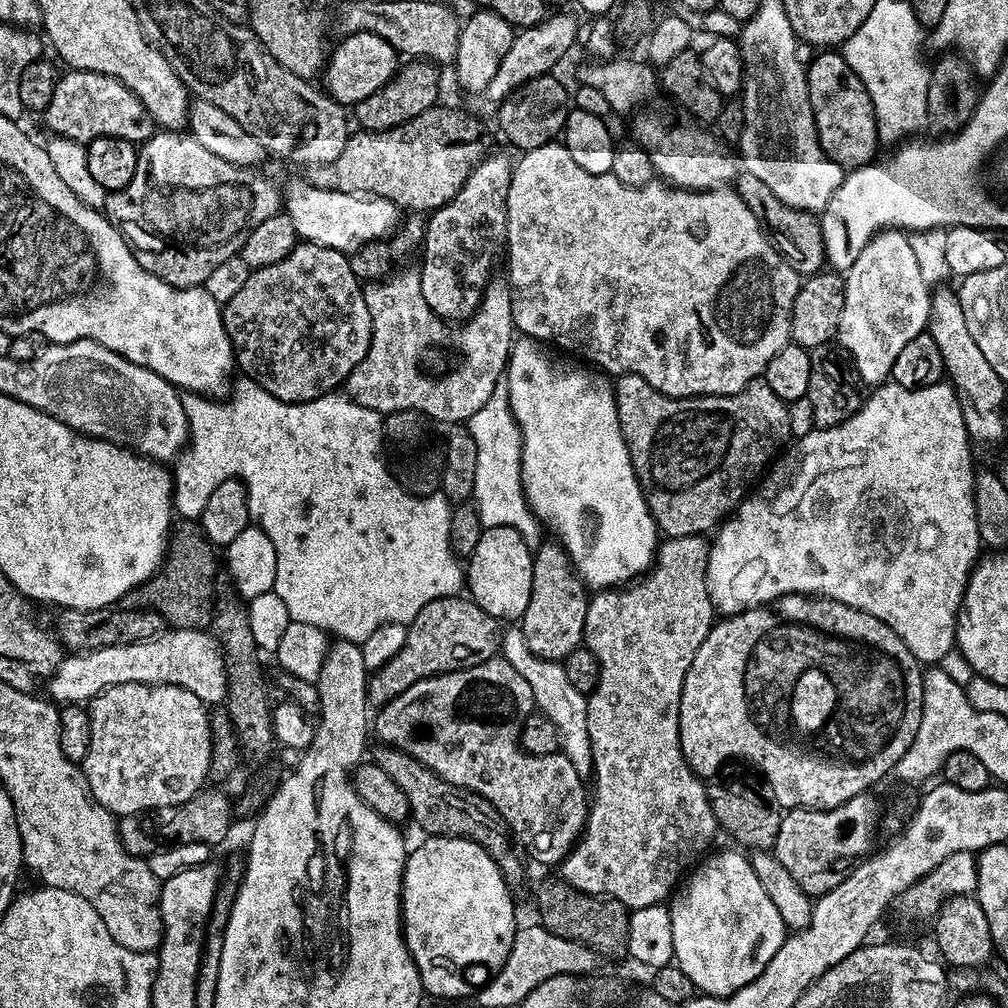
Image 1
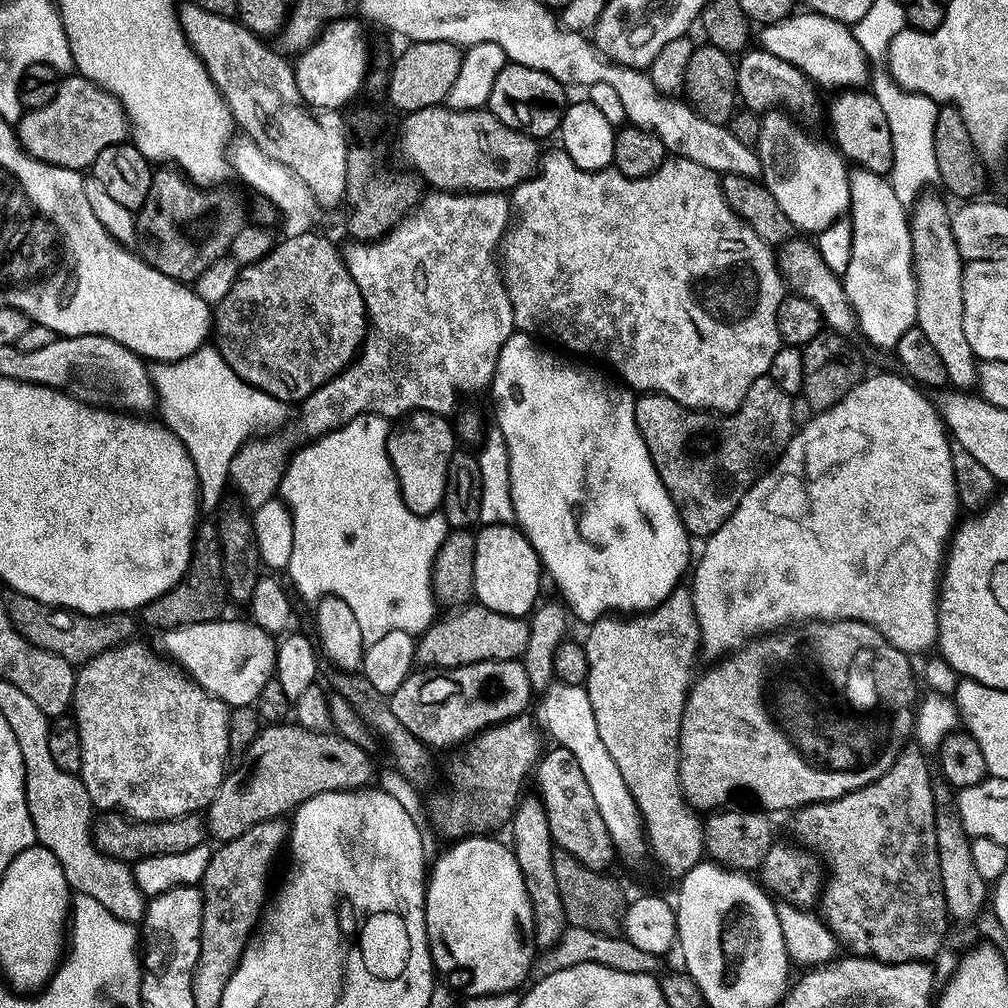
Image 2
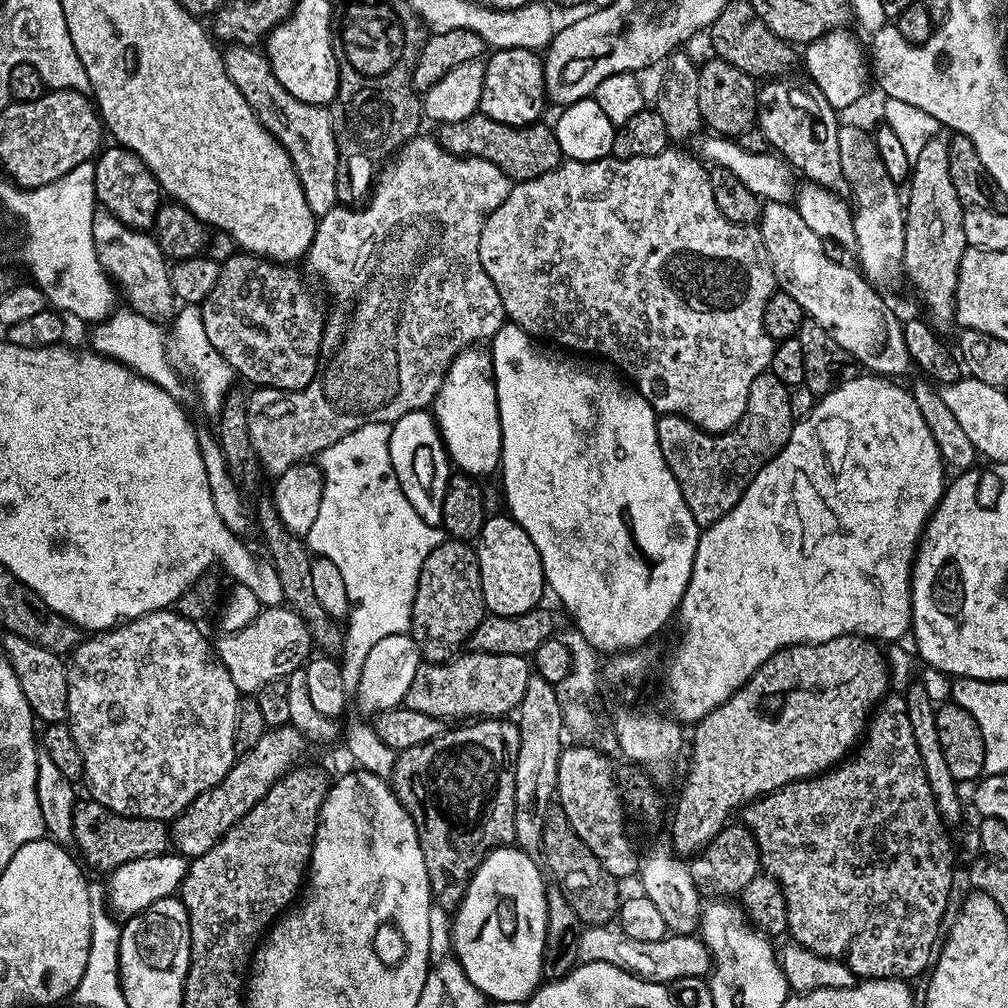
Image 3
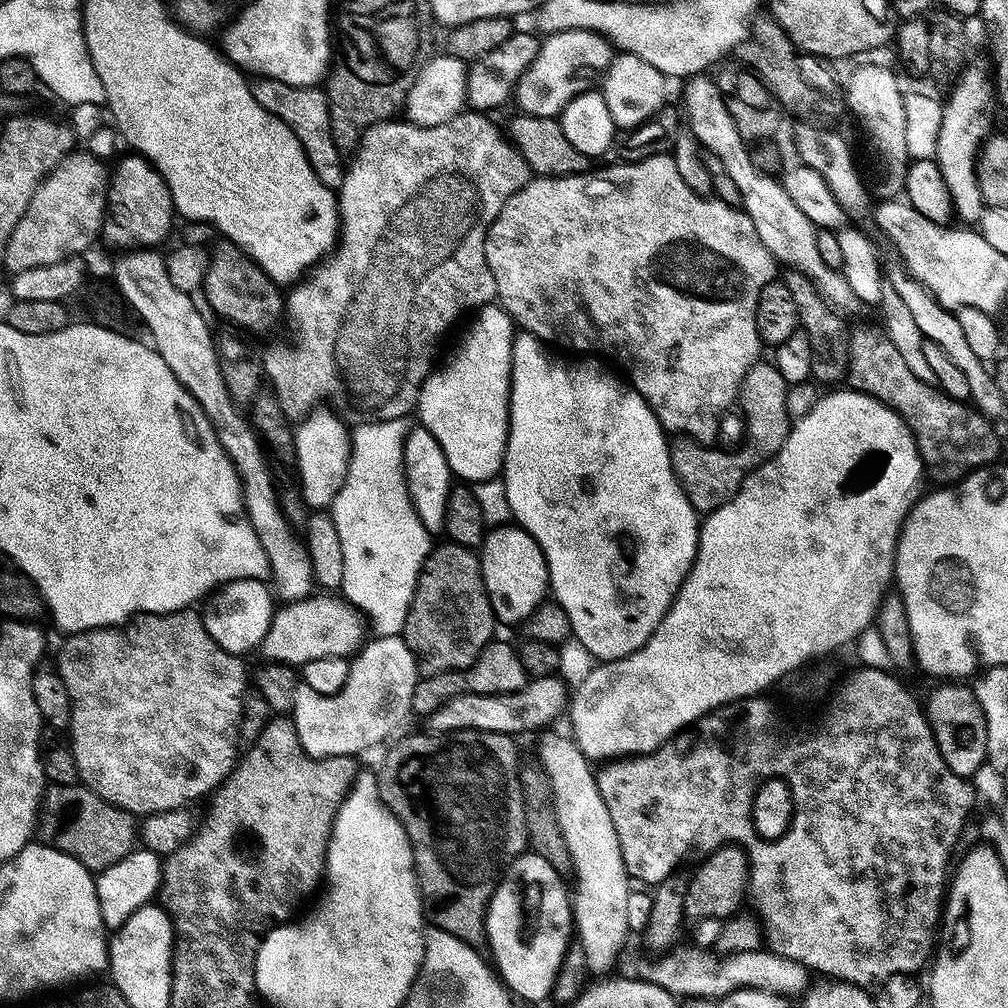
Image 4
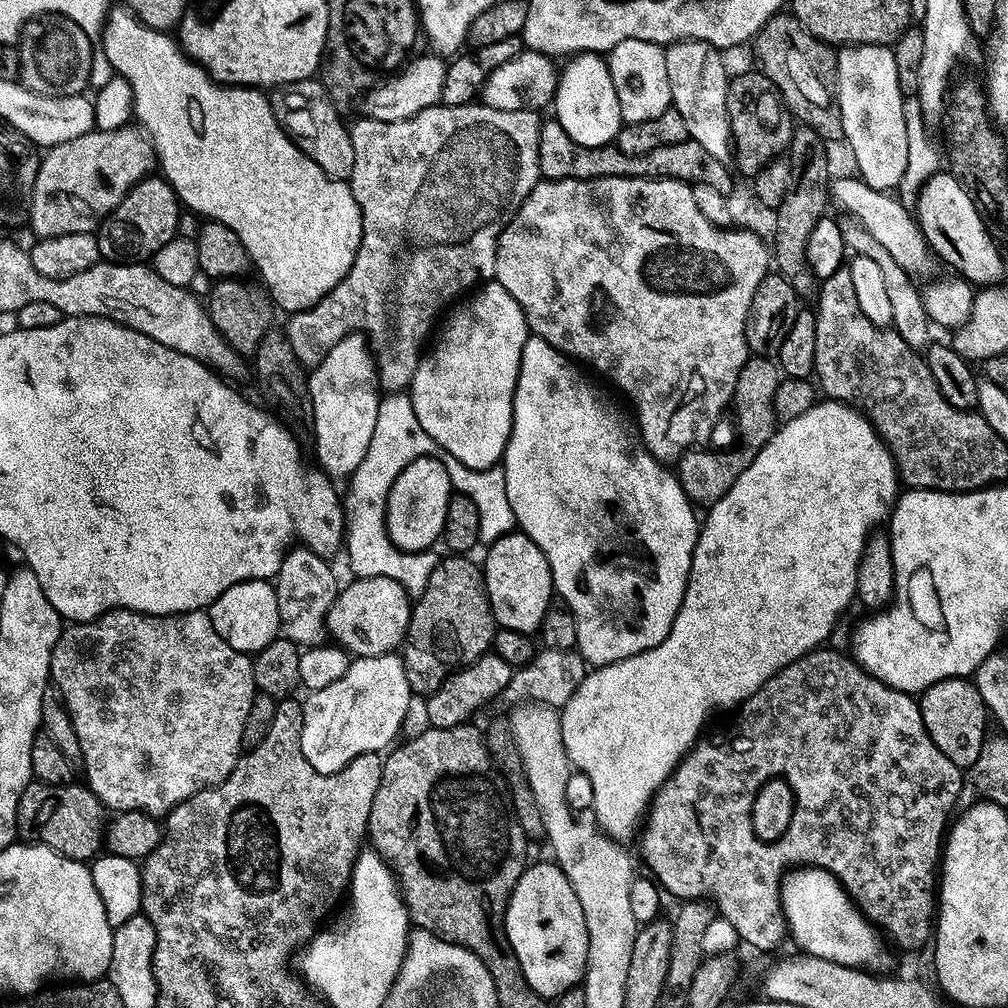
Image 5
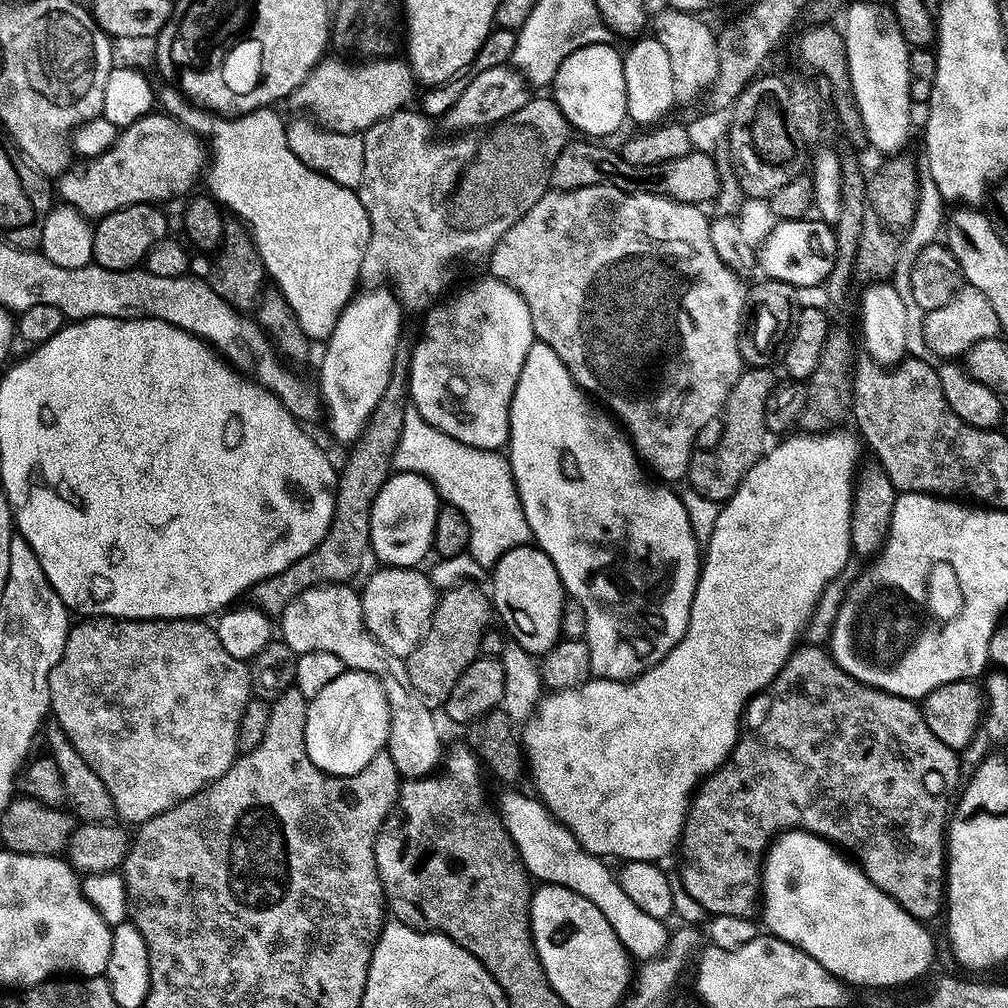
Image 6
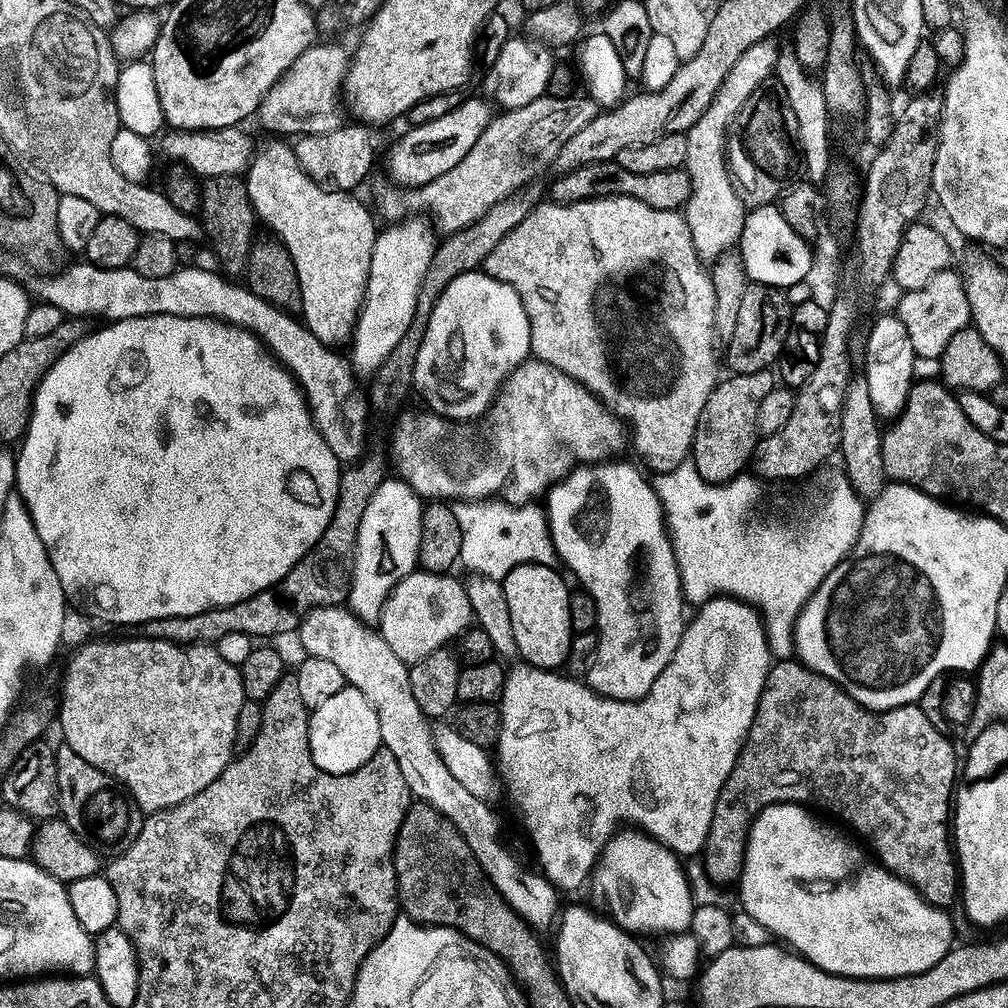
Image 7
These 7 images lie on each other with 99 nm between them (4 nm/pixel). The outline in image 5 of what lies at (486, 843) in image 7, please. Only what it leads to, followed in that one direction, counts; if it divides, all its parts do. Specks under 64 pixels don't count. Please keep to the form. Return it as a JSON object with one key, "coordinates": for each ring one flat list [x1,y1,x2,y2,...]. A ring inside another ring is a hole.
{"coordinates":[[306,546,291,547,285,553,274,577,273,588,278,598,278,614,281,637,294,641,299,647,315,647,323,643,326,636,327,614,336,599,340,584,323,557]]}

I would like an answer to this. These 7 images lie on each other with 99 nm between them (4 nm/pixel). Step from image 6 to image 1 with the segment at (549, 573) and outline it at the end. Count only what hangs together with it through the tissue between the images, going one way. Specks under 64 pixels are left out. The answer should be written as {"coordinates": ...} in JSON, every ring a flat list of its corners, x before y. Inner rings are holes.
{"coordinates":[[506,526,483,529,474,552,466,560,467,595,495,620,519,621,530,603,533,555,518,530]]}

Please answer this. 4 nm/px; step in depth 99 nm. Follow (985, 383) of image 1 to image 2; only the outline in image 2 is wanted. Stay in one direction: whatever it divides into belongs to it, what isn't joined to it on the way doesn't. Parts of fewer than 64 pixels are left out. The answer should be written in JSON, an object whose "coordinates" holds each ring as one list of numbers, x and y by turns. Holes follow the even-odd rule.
{"coordinates":[[922,194,911,207,909,221,913,242,913,273,917,284,916,326,933,344,934,350,945,363,949,383,958,390,971,389,976,384,978,363,964,328,962,278,965,261,953,240,951,211,938,198]]}

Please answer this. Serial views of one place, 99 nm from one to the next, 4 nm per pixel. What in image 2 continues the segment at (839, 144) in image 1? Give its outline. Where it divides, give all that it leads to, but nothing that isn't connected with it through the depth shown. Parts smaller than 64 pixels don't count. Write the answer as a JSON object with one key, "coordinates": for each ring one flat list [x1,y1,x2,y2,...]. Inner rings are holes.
{"coordinates":[[844,90,832,104,828,116,832,119,832,136,835,147,845,161,855,163,874,174,887,177,894,162,894,146,890,138,890,126,886,126,886,114,878,106,878,98,868,90]]}

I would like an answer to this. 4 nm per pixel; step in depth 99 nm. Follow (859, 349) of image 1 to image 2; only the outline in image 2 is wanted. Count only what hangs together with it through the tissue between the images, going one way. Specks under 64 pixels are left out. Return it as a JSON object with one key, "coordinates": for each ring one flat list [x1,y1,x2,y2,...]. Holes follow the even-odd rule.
{"coordinates":[[859,166,849,173,850,207,848,218,852,225,851,258,842,273,842,283,847,300,856,313,857,327,863,336,878,348,893,349,898,338,916,324,917,284,913,273,913,242,907,205,898,201,891,181,873,171]]}

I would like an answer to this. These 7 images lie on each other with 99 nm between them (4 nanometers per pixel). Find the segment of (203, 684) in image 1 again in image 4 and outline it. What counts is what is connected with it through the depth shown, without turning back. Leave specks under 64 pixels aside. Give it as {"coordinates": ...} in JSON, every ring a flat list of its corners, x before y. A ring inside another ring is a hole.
{"coordinates":[[311,594,304,600,285,603,273,611,270,630,266,630,266,638,259,646,259,651,264,652,265,661,302,666,323,656,355,657,366,640,364,613,348,603,343,595,320,595,324,596]]}

